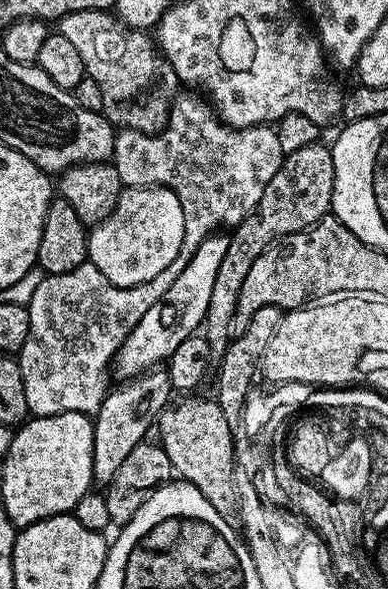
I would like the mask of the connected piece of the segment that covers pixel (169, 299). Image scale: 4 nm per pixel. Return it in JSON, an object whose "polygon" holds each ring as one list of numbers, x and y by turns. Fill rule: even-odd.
{"polygon":[[216,231,203,240,193,259,189,259,185,271,181,271,181,275,173,279,173,287,169,287,169,291,165,291,165,295,161,295,161,299,157,299,153,307,149,307,149,311,142,315,141,321,124,339,113,360,113,369,120,373,120,378,140,377,166,362,173,355,173,351,177,351,179,344,202,326,209,311,209,298,213,296,213,283,217,280,221,259,225,259,225,251,229,251,230,236,222,237,223,235]]}

